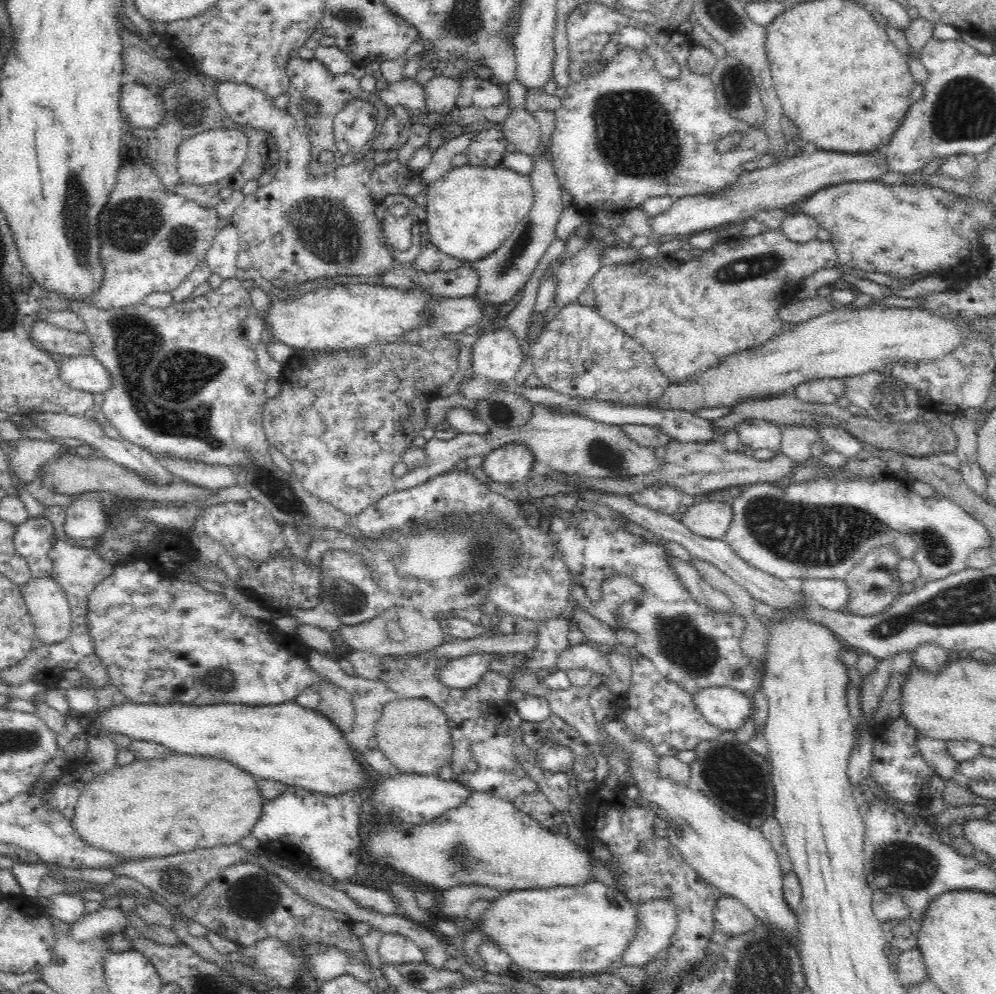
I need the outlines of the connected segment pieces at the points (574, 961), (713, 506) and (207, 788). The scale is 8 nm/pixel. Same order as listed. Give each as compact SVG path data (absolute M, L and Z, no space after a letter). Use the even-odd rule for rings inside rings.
M592 878L584 882L584 884L505 892L502 898L498 898L498 900L490 903L490 908L484 912L484 916L477 923L468 923L465 920L462 924L464 924L469 930L473 930L478 926L482 928L484 936L487 936L490 940L492 940L492 942L495 942L495 945L498 946L502 952L505 952L520 968L520 970L532 970L532 972L544 972L544 974L570 974L570 972L576 972L576 974L572 974L572 976L596 976L598 974L602 975L616 972L617 968L622 966L621 958L623 952L626 950L628 944L630 944L630 941L636 936L637 915L637 906L632 904L632 902L630 902L630 900L628 900L628 898L621 891L618 891L614 886L606 885Z
M707 500L701 504L689 503L683 507L680 521L698 536L714 540L722 539L732 520L730 506L724 502Z
M171 754L163 759L144 760L136 759L130 764L124 766L116 765L114 768L102 772L92 780L85 783L82 794L78 796L74 806L74 816L70 816L68 821L74 828L77 836L84 840L87 844L100 848L104 852L110 852L112 856L118 856L122 860L140 860L144 858L156 858L162 856L171 856L178 853L189 852L192 849L211 848L218 845L228 845L238 843L238 840L245 838L251 834L254 824L262 812L262 804L264 798L258 793L256 787L256 779L254 776L238 769L234 764L226 760L218 760L218 758L200 758L200 756L184 756L184 754Z

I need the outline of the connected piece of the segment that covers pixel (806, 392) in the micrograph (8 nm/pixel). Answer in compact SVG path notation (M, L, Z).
M810 380L794 388L791 394L803 402L834 405L846 394L846 380Z

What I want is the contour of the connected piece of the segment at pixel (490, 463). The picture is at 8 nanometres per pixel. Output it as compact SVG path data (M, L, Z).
M510 443L483 456L481 468L487 478L510 485L527 478L534 458L534 453L528 447Z

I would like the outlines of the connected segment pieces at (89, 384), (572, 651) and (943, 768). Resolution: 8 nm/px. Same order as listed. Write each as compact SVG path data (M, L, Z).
M90 355L56 356L59 360L61 382L83 392L104 393L110 388L110 374L103 365Z
M587 641L565 648L558 656L556 666L562 671L571 668L588 669L592 674L598 674L603 679L612 672L606 652Z
M918 732L916 734L916 747L918 747L918 753L922 755L926 764L935 770L936 775L942 779L954 777L955 780L960 781L956 775L958 761L948 754L946 741L936 740Z

